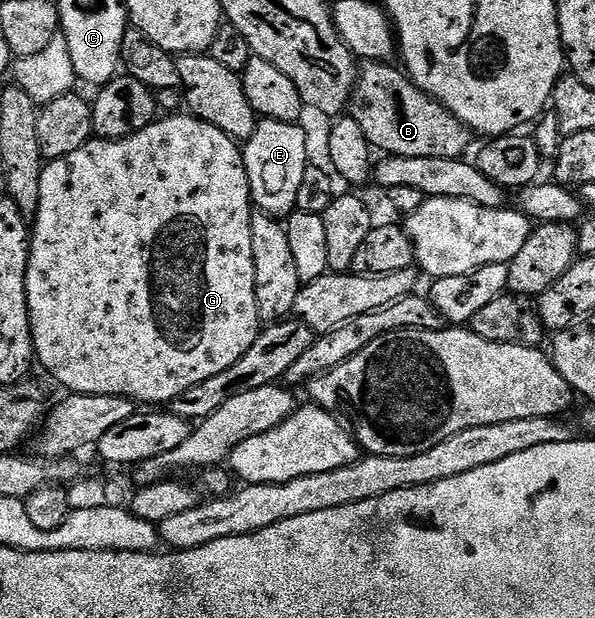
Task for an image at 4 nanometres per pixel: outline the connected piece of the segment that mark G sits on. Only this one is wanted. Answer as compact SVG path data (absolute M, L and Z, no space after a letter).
M191 114L165 115L121 140L93 138L86 146L74 150L74 154L47 161L42 170L38 210L30 228L26 270L32 351L39 367L41 364L72 394L123 396L140 406L164 406L190 390L190 386L198 386L198 382L206 382L206 378L214 378L214 374L222 374L222 370L234 366L234 362L254 346L262 331L254 290L254 250L250 246L253 215L252 191L246 178L241 145L222 134L218 126L210 126Z

